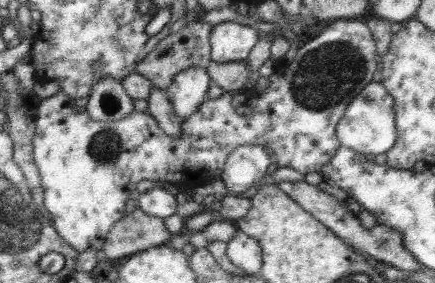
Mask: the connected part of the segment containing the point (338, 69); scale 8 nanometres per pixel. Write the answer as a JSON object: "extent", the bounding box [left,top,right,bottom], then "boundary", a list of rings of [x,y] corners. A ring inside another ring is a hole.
{"extent":[33,19,379,258],"boundary":[[[341,19],[335,20],[329,26],[325,27],[318,35],[309,38],[307,41],[302,43],[298,47],[297,54],[292,62],[283,63],[280,62],[276,66],[275,72],[269,76],[269,86],[261,93],[257,92],[257,95],[249,97],[244,103],[237,103],[235,105],[236,113],[229,113],[229,107],[227,107],[227,99],[230,93],[225,92],[220,97],[216,99],[205,98],[203,103],[199,104],[198,110],[189,115],[187,119],[184,119],[183,125],[181,125],[181,130],[183,130],[183,135],[177,139],[165,135],[157,121],[150,115],[148,110],[136,111],[133,110],[131,115],[125,115],[123,119],[117,119],[117,121],[111,121],[111,123],[101,123],[95,122],[91,117],[89,117],[88,112],[78,112],[74,108],[74,103],[72,99],[65,95],[63,92],[58,92],[50,97],[38,100],[38,105],[36,106],[36,129],[35,135],[33,137],[33,154],[34,161],[38,167],[38,171],[41,177],[41,185],[44,194],[44,205],[46,210],[51,214],[51,221],[55,224],[55,229],[58,234],[69,244],[78,254],[83,254],[83,251],[87,249],[93,249],[95,253],[101,258],[103,251],[103,244],[107,237],[108,231],[112,229],[116,221],[119,221],[123,216],[125,216],[125,205],[128,199],[130,199],[131,191],[136,189],[136,185],[145,180],[152,182],[165,182],[165,184],[173,184],[180,188],[199,188],[200,186],[205,186],[207,183],[211,183],[213,179],[219,179],[222,174],[222,169],[225,166],[227,157],[237,148],[238,146],[247,145],[257,145],[265,149],[267,154],[276,155],[279,162],[277,168],[290,167],[291,169],[298,170],[299,173],[307,174],[309,172],[320,172],[329,161],[331,157],[337,153],[337,149],[341,147],[337,139],[337,125],[339,124],[339,119],[343,118],[345,114],[346,107],[349,102],[368,84],[372,82],[373,75],[375,71],[378,70],[379,60],[376,55],[376,43],[374,40],[374,35],[371,33],[369,26],[359,20],[353,19]]]}

